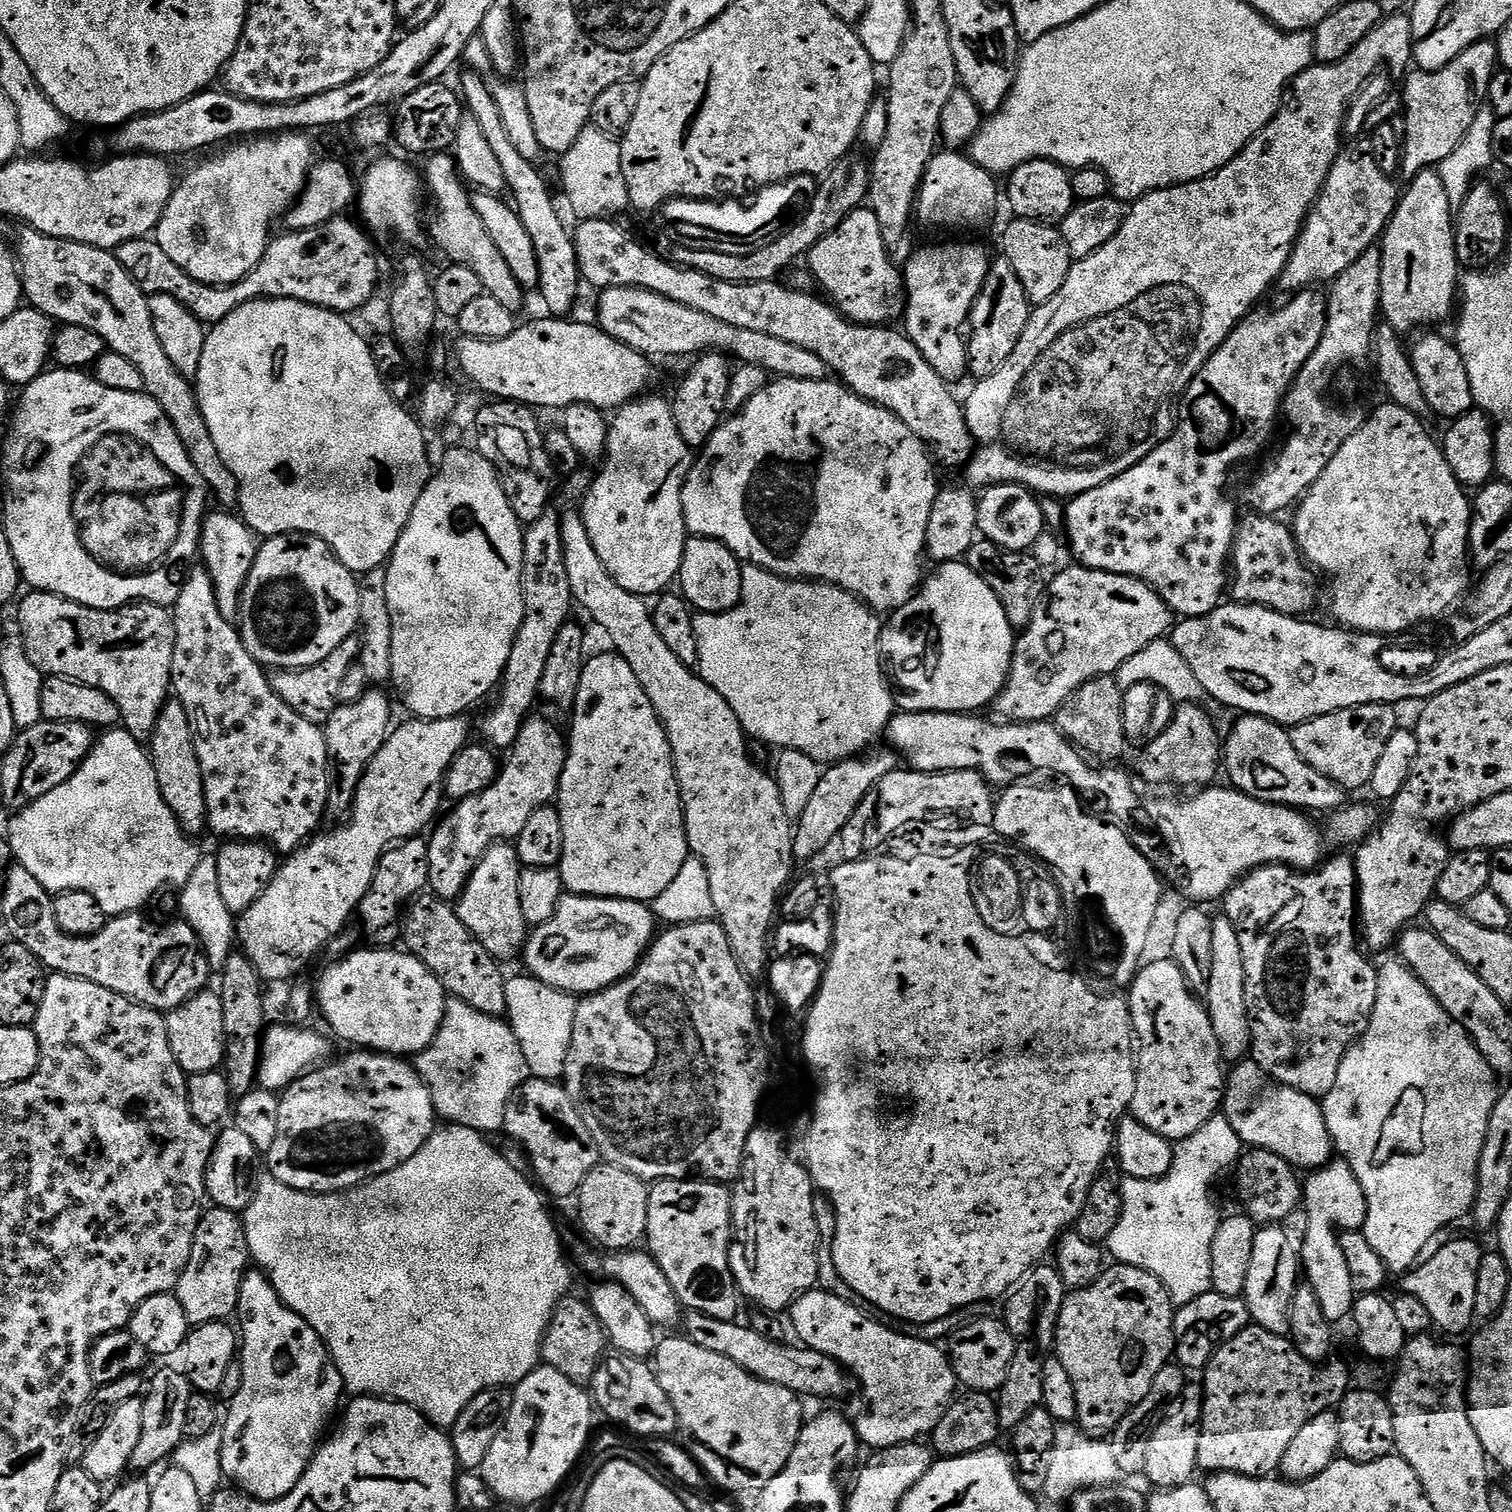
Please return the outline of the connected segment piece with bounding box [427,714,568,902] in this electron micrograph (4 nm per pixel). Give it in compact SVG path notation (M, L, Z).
M529 715L528 719L524 721L524 725L520 727L516 743L512 745L510 751L507 753L507 756L509 755L508 761L505 764L503 761L495 782L486 790L482 790L470 798L459 801L453 807L456 809L444 821L441 819L431 829L431 832L433 831L432 836L429 835L427 837L428 882L431 891L439 896L440 899L449 902L459 900L460 895L464 893L464 887L470 878L470 874L474 874L474 870L478 866L478 862L486 854L486 850L490 850L495 844L501 842L515 841L516 836L522 834L522 830L526 827L530 814L534 814L534 810L538 810L539 808L549 807L557 799L562 770L568 757L566 736L563 731L560 733L551 724L553 721L547 715L544 715L545 717L536 715Z

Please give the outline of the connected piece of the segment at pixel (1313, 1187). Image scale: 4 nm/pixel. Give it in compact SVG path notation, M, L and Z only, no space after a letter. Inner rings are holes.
M1343 1158L1333 1159L1323 1168L1315 1169L1309 1176L1312 1177L1309 1180L1305 1179L1302 1184L1302 1212L1308 1215L1308 1229L1304 1232L1304 1245L1299 1245L1298 1248L1298 1255L1302 1261L1302 1272L1306 1277L1306 1283L1314 1290L1318 1306L1322 1306L1322 1314L1326 1314L1328 1321L1337 1322L1336 1320L1344 1319L1347 1321L1351 1317L1353 1301L1356 1300L1358 1293L1352 1287L1352 1275L1346 1267L1346 1258L1340 1249L1338 1230L1363 1229L1368 1213L1366 1194L1362 1194L1362 1186L1358 1178Z

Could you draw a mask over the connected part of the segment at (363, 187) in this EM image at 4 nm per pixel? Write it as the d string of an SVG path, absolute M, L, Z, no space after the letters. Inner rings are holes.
M400 160L374 161L364 180L362 176L358 184L359 219L366 225L367 231L377 237L386 235L389 228L398 239L408 244L422 243L426 228L420 225L420 188L422 192L422 176L417 169L415 172Z

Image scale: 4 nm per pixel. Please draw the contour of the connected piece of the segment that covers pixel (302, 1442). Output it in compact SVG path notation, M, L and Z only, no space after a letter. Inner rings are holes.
M250 1270L244 1276L235 1319L240 1320L238 1363L242 1370L242 1386L227 1405L228 1417L222 1420L223 1479L233 1480L236 1483L233 1485L246 1496L254 1496L257 1500L280 1500L298 1486L308 1463L316 1455L325 1435L324 1427L331 1422L332 1415L334 1420L341 1407L340 1395L346 1392L344 1379L314 1326L284 1305L265 1273Z

